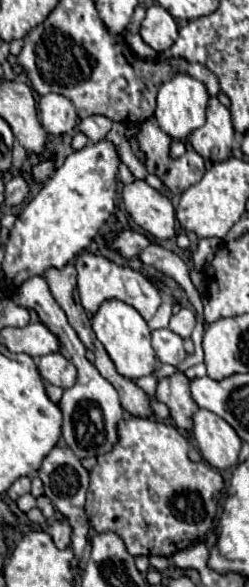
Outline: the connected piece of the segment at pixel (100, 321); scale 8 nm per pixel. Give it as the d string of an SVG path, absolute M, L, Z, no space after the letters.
M107 299L91 315L91 327L97 335L97 339L107 349L109 357L113 359L113 363L121 375L125 375L129 379L153 375L157 359L155 359L155 351L151 347L151 329L147 327L145 319L141 317L141 313L135 307L131 307L119 299Z

